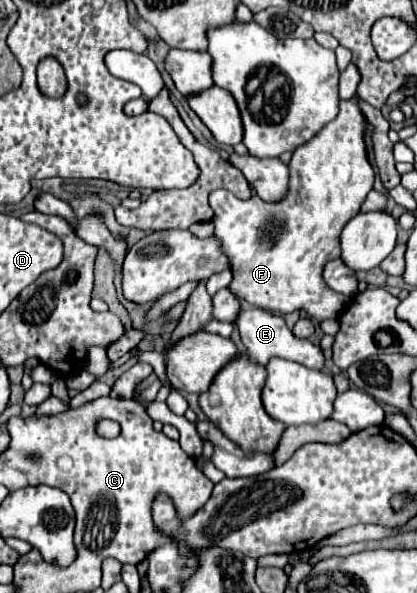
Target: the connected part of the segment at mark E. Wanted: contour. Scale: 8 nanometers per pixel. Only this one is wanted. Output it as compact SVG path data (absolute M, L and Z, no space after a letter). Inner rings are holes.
M247 308L247 310L239 312L235 324L239 328L241 342L247 346L247 354L251 356L251 360L255 360L255 362L259 362L263 366L269 362L269 358L279 356L279 358L299 362L299 364L303 364L307 368L315 368L315 370L323 368L323 352L321 352L321 348L313 346L309 340L295 338L281 316L277 316L277 314L269 312L269 310L261 310L261 308Z

